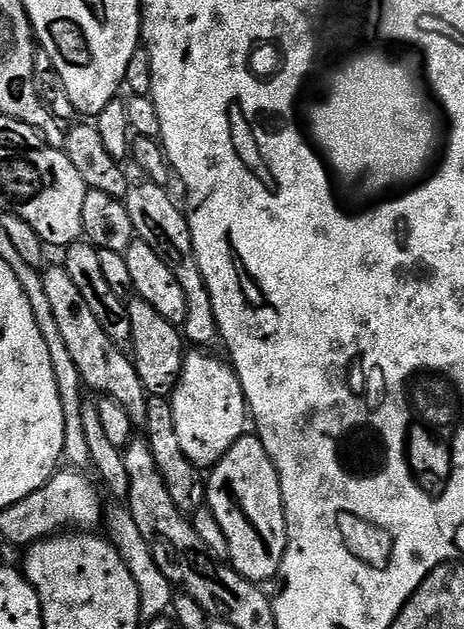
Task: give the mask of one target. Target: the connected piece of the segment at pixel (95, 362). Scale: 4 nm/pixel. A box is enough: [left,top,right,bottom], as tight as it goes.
[41,265,148,424]

